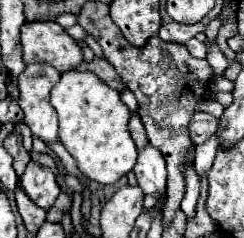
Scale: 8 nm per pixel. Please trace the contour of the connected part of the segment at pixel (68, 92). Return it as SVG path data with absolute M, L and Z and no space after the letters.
M71 70L61 74L61 80L51 90L51 104L59 116L59 138L69 154L77 160L79 170L95 182L113 184L125 176L137 162L137 148L129 136L129 108L121 102L119 94L113 92L105 82L101 82L93 72Z

